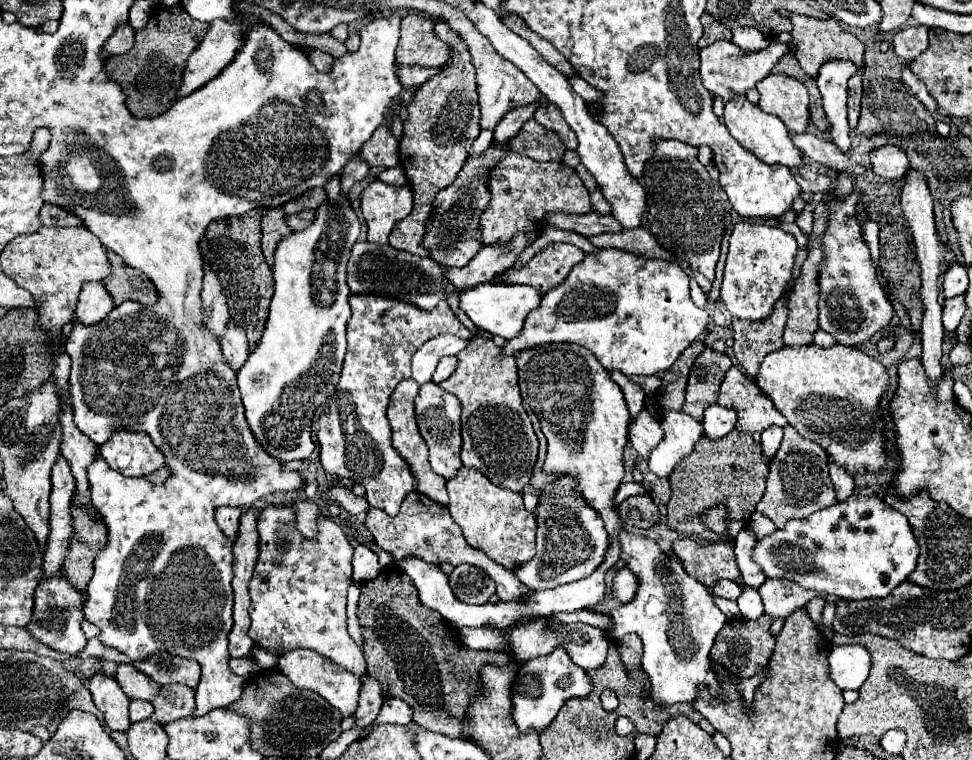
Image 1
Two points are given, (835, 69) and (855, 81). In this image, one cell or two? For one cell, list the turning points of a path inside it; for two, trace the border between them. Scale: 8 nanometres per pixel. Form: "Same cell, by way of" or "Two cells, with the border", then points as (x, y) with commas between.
Two cells, with the border (851, 129), (849, 127), (847, 119), (847, 99), (849, 81), (853, 75), (856, 75), (860, 72)

